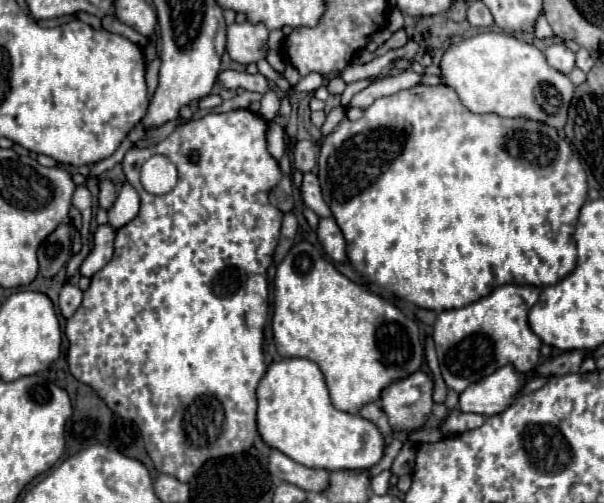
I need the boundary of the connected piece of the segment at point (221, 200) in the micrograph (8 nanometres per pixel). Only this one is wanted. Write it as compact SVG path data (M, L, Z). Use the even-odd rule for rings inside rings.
M234 110L234 112L226 112L226 114L206 114L200 120L186 122L186 124L178 126L168 138L164 138L156 146L130 148L122 160L122 168L124 168L126 180L140 194L140 212L134 220L130 220L120 230L116 230L112 260L100 272L96 272L92 276L92 284L84 292L84 300L82 300L80 308L66 322L66 336L70 342L70 348L68 348L70 374L76 380L92 386L114 414L132 420L142 432L146 452L152 458L154 468L160 474L170 474L170 476L178 478L180 482L190 482L190 478L208 460L222 458L222 456L234 456L234 454L242 454L242 452L250 450L252 442L256 438L256 386L266 370L264 354L262 354L264 324L266 324L266 316L268 316L266 272L274 260L274 252L276 252L278 238L280 238L280 222L282 222L282 212L276 206L272 206L270 198L268 198L270 192L280 182L282 174L280 174L280 166L266 150L264 134L266 134L266 122L258 114L252 114L250 110ZM190 150L200 152L198 164L192 164L188 160ZM154 154L168 156L174 162L174 166L178 168L178 184L174 186L174 190L170 190L168 194L162 194L162 196L148 194L140 184L138 168Z

